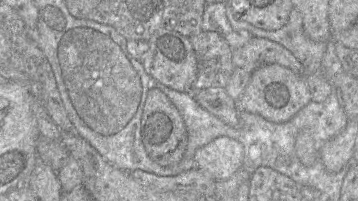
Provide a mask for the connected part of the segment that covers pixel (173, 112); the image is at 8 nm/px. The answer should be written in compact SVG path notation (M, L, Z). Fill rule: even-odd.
M158 88L148 91L140 121L140 135L149 157L163 166L175 165L184 157L188 134L184 120L164 92Z

